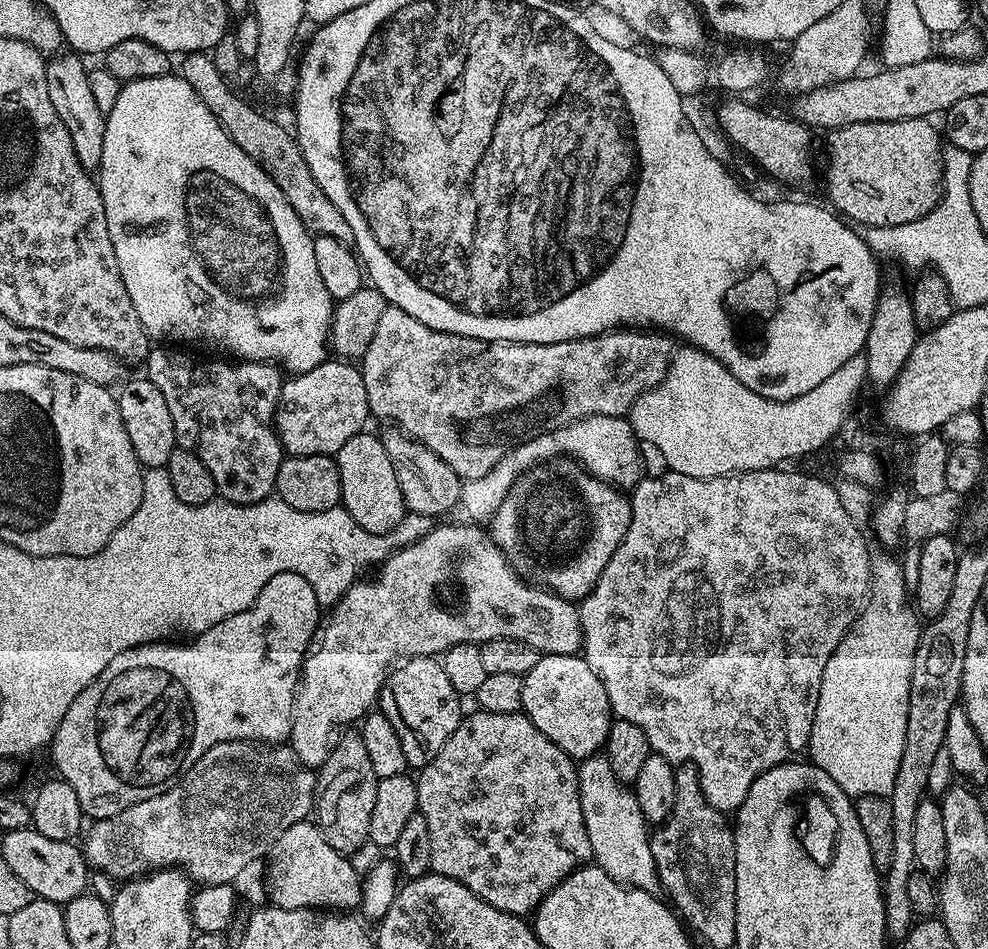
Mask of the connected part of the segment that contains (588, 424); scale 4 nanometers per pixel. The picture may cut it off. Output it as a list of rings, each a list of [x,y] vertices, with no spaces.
[[[587,416],[581,420],[570,422],[558,430],[540,432],[536,436],[529,436],[521,440],[511,452],[507,452],[500,461],[504,464],[504,480],[508,480],[508,489],[514,486],[518,474],[531,469],[541,462],[552,462],[557,458],[571,458],[590,475],[597,476],[607,484],[620,490],[631,489],[645,475],[644,460],[640,457],[641,441],[636,438],[631,422],[622,416]]]

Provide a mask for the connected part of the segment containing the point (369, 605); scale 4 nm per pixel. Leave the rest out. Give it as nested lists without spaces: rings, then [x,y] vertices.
[[[463,522],[464,524],[440,524],[437,523],[418,542],[406,546],[402,550],[392,553],[387,560],[379,565],[377,574],[373,580],[361,579],[359,582],[351,584],[346,590],[346,594],[331,608],[327,609],[326,615],[321,619],[315,637],[308,649],[308,655],[304,657],[304,665],[300,667],[300,683],[296,685],[296,697],[292,703],[292,735],[290,737],[290,746],[294,754],[307,766],[307,768],[318,770],[326,762],[326,758],[336,745],[340,742],[342,729],[340,724],[352,724],[363,721],[369,712],[373,711],[374,705],[380,699],[380,691],[384,685],[384,680],[392,671],[394,665],[401,658],[411,658],[414,656],[435,657],[437,654],[447,652],[450,646],[459,644],[485,644],[488,640],[493,640],[501,636],[502,638],[514,638],[518,642],[526,642],[534,646],[542,654],[553,656],[554,654],[566,654],[575,656],[581,651],[584,639],[582,638],[582,626],[580,625],[580,613],[577,605],[571,600],[564,600],[561,596],[549,591],[544,586],[535,586],[524,584],[524,580],[519,571],[510,563],[505,556],[504,551],[492,541],[491,535],[484,532],[483,527],[477,526],[472,522]]]

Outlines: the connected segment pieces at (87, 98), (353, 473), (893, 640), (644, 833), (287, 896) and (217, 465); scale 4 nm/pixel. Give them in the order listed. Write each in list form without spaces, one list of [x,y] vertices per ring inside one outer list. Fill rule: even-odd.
[[[53,55],[44,65],[50,102],[54,102],[54,110],[58,110],[58,118],[62,118],[62,126],[66,126],[66,134],[70,134],[70,143],[74,146],[74,154],[78,154],[80,165],[89,170],[96,170],[102,162],[102,142],[106,138],[104,125],[106,114],[98,110],[98,105],[94,102],[94,94],[90,91],[89,65],[84,65],[79,55],[64,55]]]
[[[370,432],[358,433],[336,452],[334,459],[342,478],[340,499],[342,507],[351,514],[354,522],[358,522],[358,526],[362,526],[362,530],[370,530],[370,534],[386,534],[404,520],[406,509],[402,490],[398,487],[398,474],[394,474],[383,439],[379,435],[371,436]]]
[[[892,554],[872,556],[872,590],[860,617],[853,622],[842,642],[830,654],[826,670],[822,670],[822,686],[818,690],[818,706],[814,710],[814,726],[806,749],[811,763],[821,768],[846,795],[888,796],[894,790],[894,774],[902,762],[902,746],[906,742],[906,714],[910,702],[910,674],[914,670],[914,650],[922,631],[910,593],[903,585],[903,566]]]
[[[597,754],[579,761],[578,794],[582,802],[582,818],[586,822],[586,834],[590,834],[590,850],[595,867],[606,870],[619,884],[626,884],[629,888],[637,888],[643,892],[655,893],[660,888],[660,879],[656,876],[654,854],[650,841],[650,825],[645,820],[642,810],[636,801],[636,793],[629,785],[621,782],[610,768],[607,755]]]
[[[313,821],[295,823],[269,848],[266,860],[266,890],[269,900],[282,909],[354,910],[359,907],[361,873],[351,859],[334,850]]]
[[[156,346],[149,351],[148,358],[146,361],[146,369],[148,368],[148,372],[146,372],[146,378],[150,382],[154,382],[154,386],[158,386],[158,390],[162,390],[162,398],[166,398],[166,406],[170,406],[170,418],[174,418],[174,430],[176,431],[176,442],[177,445],[181,448],[185,448],[186,450],[190,450],[194,454],[198,454],[198,458],[202,458],[202,463],[205,464],[206,470],[210,470],[210,474],[214,477],[214,486],[216,487],[217,493],[223,499],[229,500],[230,502],[234,502],[235,504],[257,504],[258,502],[262,502],[263,500],[268,499],[269,496],[273,495],[276,490],[276,479],[278,478],[278,470],[280,469],[280,463],[283,462],[286,458],[286,453],[282,445],[280,445],[280,439],[278,438],[278,434],[276,433],[276,425],[274,423],[276,418],[276,407],[278,406],[278,398],[280,397],[280,385],[282,383],[282,372],[279,367],[275,363],[272,362],[261,362],[259,360],[245,360],[243,362],[232,362],[236,364],[227,364],[224,360],[195,360],[194,357],[191,356],[188,352],[180,352],[180,351],[188,351],[181,350],[176,346]]]

